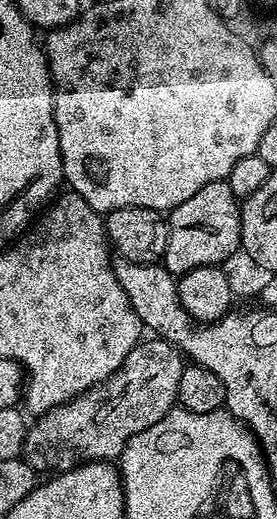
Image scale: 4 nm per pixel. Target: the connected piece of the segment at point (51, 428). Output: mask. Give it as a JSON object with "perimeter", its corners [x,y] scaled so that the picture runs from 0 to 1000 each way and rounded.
{"perimeter":[[[574,649],[523,651],[484,672],[469,672],[455,696],[440,696],[433,709],[383,736],[357,738],[249,776],[170,792],[105,821],[79,879],[87,890],[105,892],[137,911],[213,911],[267,904],[292,892],[430,886],[455,850],[469,850],[484,834],[542,827],[556,811],[585,811],[585,803],[599,803],[599,796],[639,782],[643,734],[657,734],[668,705],[668,686],[621,663]]]}

